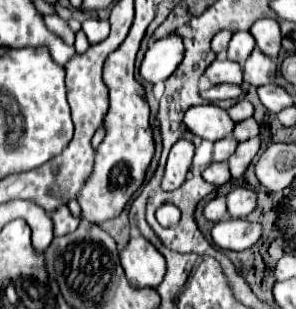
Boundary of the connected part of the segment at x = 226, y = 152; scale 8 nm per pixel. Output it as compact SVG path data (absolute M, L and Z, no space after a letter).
M227 136L219 142L215 142L215 150L213 150L213 162L225 162L237 148L237 140L233 136Z

